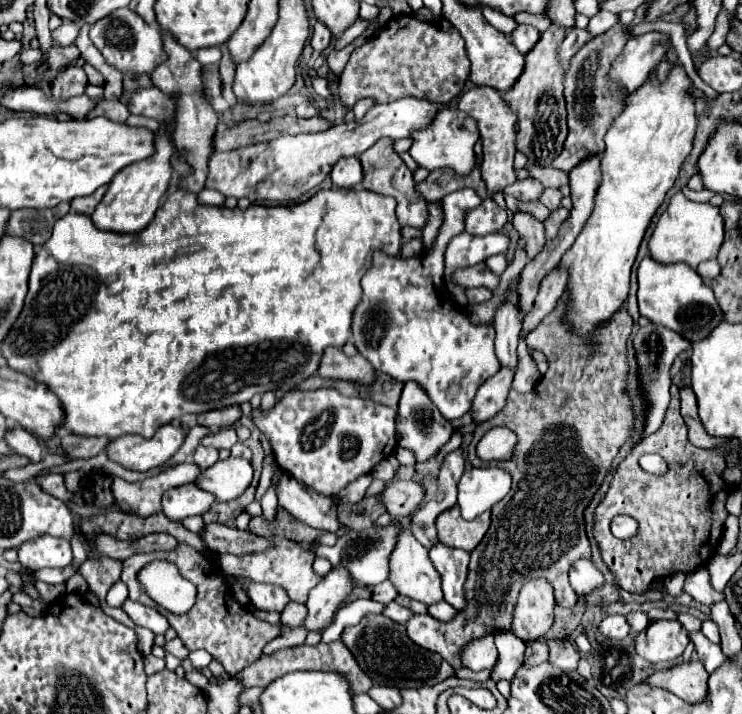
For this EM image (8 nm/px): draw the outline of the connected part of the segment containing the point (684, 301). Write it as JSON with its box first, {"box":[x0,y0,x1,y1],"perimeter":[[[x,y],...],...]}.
{"box":[637,256,723,340],"perimeter":[[[645,256],[637,268],[637,282],[637,302],[641,316],[649,318],[657,326],[665,326],[681,334],[685,340],[705,340],[723,322],[723,312],[713,296],[711,286],[703,282],[703,278],[689,264],[659,264]]]}

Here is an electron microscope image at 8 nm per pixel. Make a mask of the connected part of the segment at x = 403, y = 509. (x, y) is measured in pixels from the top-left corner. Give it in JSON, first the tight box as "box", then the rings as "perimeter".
{"box":[381,480,425,518],"perimeter":[[[397,480],[381,492],[381,502],[385,504],[387,512],[393,518],[399,518],[399,516],[411,516],[411,512],[417,510],[417,506],[421,504],[423,496],[425,492],[421,484]]]}

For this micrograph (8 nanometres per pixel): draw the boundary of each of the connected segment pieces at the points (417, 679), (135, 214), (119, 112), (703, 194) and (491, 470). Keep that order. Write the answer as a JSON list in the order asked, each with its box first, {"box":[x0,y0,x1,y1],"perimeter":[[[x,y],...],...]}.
[{"box":[341,612,453,688],"perimeter":[[[371,612],[365,614],[359,624],[347,626],[343,630],[341,640],[351,650],[363,672],[367,672],[367,676],[371,676],[375,684],[387,684],[395,688],[419,688],[425,684],[433,686],[453,676],[453,666],[449,666],[439,654],[419,648],[407,636],[405,626],[389,620],[383,614],[371,614]]]},{"box":[91,132,175,234],"perimeter":[[[169,132],[157,136],[155,140],[157,152],[155,156],[151,156],[151,160],[131,164],[131,168],[125,168],[123,172],[119,172],[119,176],[115,176],[115,180],[111,180],[107,194],[91,214],[95,228],[117,234],[139,234],[153,220],[155,210],[159,208],[159,200],[165,196],[171,184],[171,154],[175,152]]]},{"box":[93,100,129,122],"perimeter":[[[103,100],[95,110],[93,110],[93,116],[107,116],[109,120],[119,120],[119,122],[125,122],[129,118],[129,108],[119,102],[119,100]]]},{"box":[683,188,715,202],"perimeter":[[[683,188],[683,194],[685,194],[689,200],[693,200],[693,202],[709,202],[709,200],[715,196],[711,190],[693,192],[693,190],[689,190],[689,188]]]},{"box":[457,466,511,520],"perimeter":[[[499,466],[473,468],[459,480],[457,504],[465,520],[473,520],[491,510],[511,490],[511,474]]]}]

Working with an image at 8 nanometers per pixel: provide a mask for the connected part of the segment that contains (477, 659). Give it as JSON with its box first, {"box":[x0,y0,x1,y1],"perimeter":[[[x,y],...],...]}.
{"box":[461,636,495,670],"perimeter":[[[481,636],[477,640],[471,640],[461,652],[461,662],[465,668],[471,668],[471,670],[493,668],[495,666],[493,636]]]}

